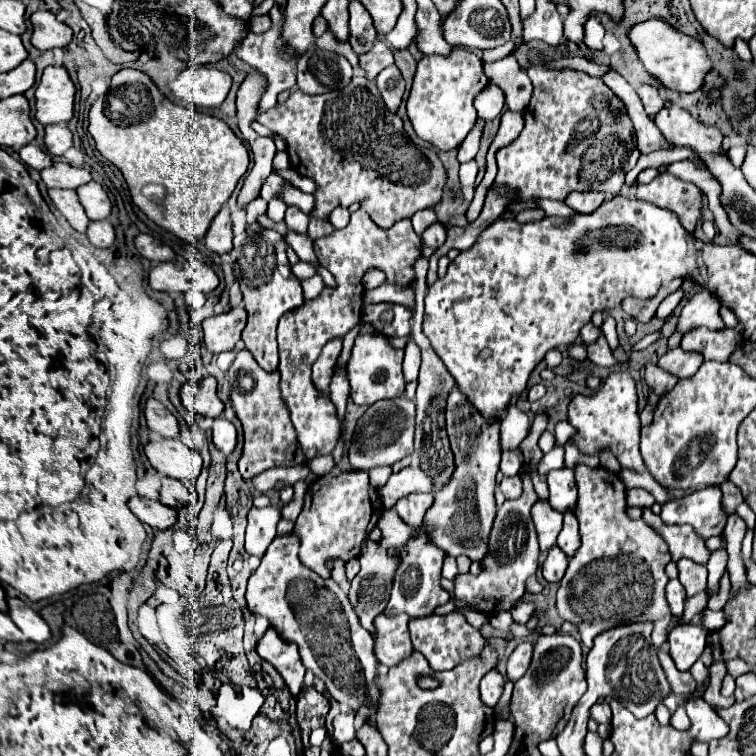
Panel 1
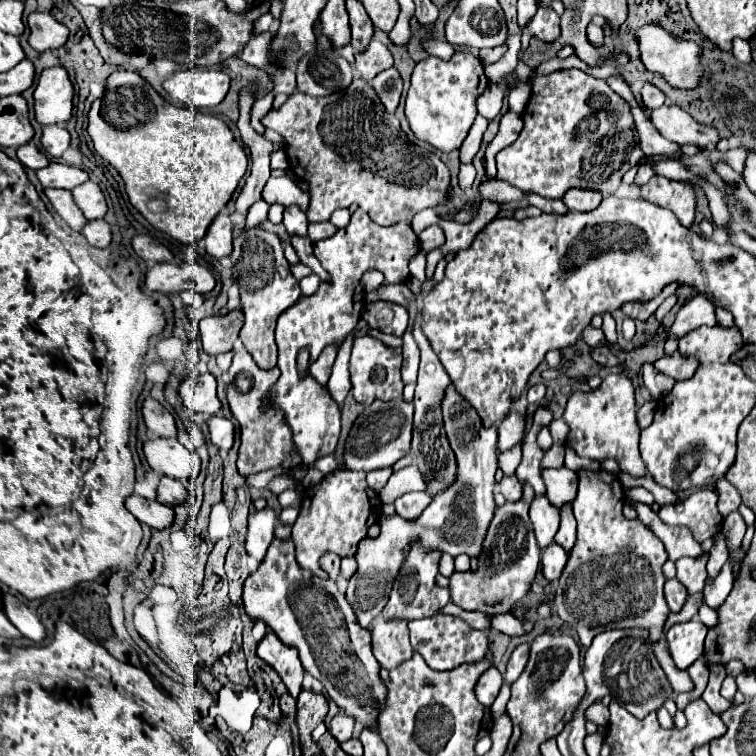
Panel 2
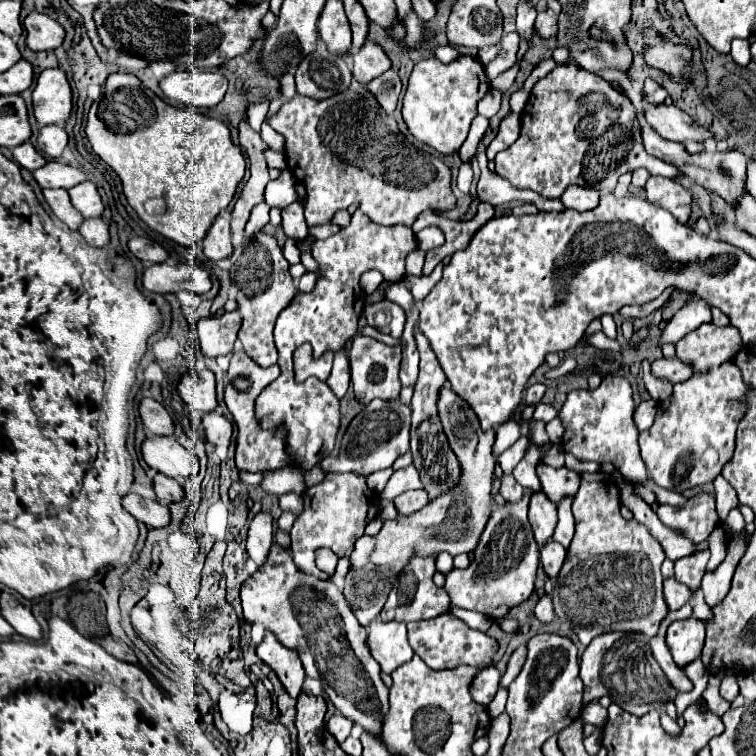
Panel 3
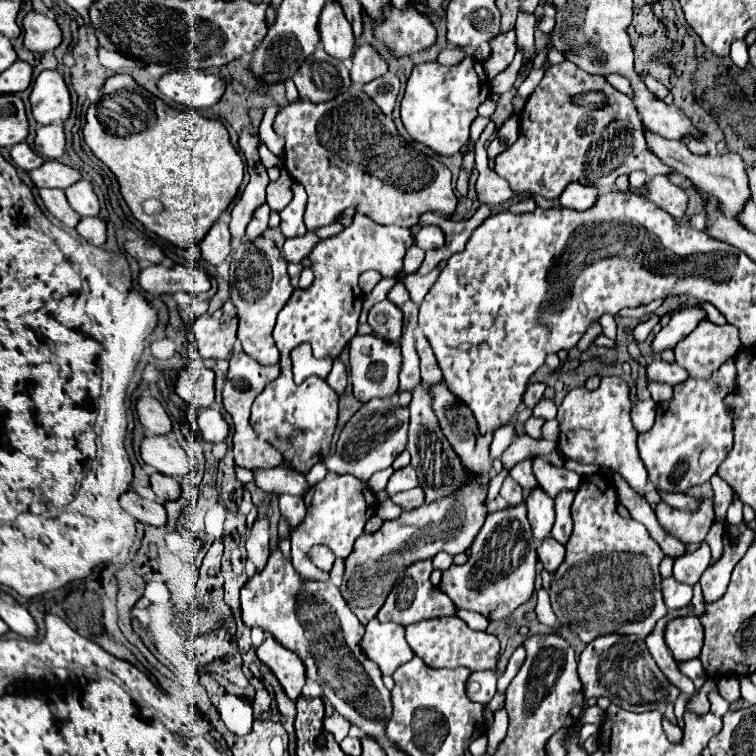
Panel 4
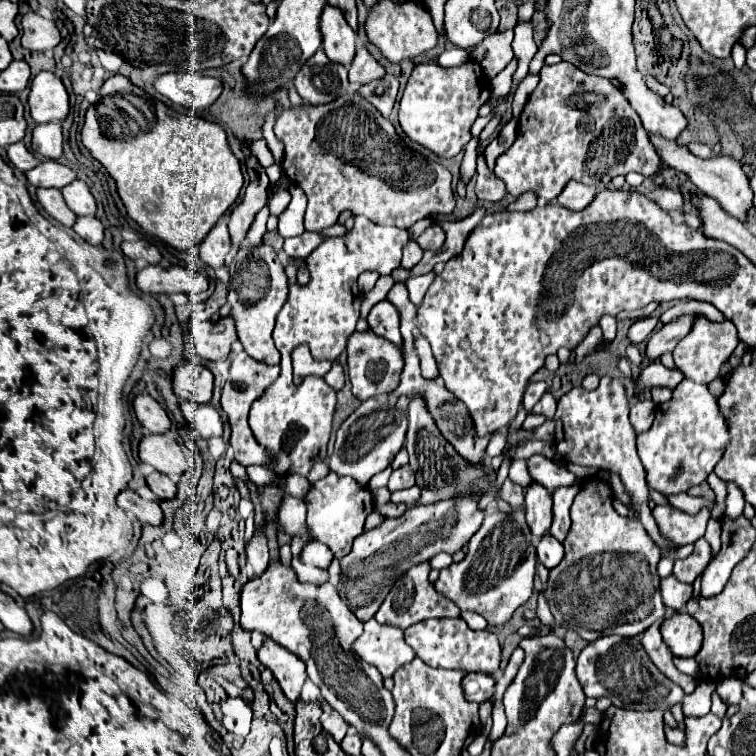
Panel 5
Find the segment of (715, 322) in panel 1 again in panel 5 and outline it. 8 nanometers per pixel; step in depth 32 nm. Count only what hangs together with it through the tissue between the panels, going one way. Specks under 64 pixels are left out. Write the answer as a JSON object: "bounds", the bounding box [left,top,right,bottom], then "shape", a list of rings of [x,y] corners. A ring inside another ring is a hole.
{"bounds":[644,314,694,362],"shape":[[[688,314],[688,316],[680,316],[668,324],[664,324],[662,330],[654,332],[650,338],[648,338],[648,344],[646,344],[646,352],[644,352],[644,358],[654,362],[658,360],[662,354],[666,352],[672,352],[672,348],[688,334],[690,326],[692,326],[692,318],[694,314]]]}

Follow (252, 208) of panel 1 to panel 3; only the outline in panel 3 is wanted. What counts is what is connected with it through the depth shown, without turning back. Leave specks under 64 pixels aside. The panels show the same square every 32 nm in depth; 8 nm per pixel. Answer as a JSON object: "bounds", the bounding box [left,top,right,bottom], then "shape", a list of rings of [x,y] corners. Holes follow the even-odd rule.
{"bounds":[246,202,270,236],"shape":[[[264,202],[264,204],[258,204],[254,210],[252,210],[252,216],[246,224],[246,234],[248,236],[254,236],[256,232],[264,230],[264,226],[268,224],[268,212],[270,212],[270,206]]]}

